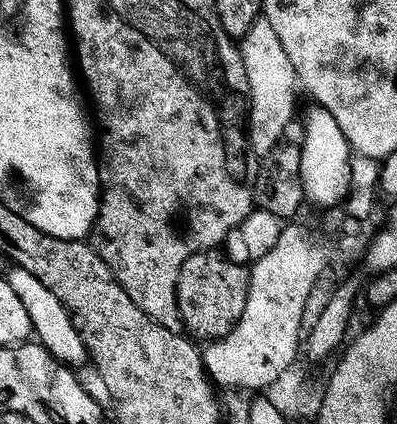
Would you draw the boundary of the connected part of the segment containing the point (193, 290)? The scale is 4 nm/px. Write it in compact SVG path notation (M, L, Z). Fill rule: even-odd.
M219 247L190 254L178 270L176 305L183 331L197 341L215 342L235 326L246 310L249 269L234 262ZM200 339L200 340L199 340Z

